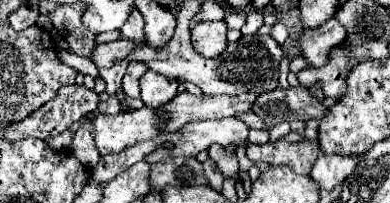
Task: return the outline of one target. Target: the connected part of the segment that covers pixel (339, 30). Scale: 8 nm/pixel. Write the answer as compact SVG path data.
M333 17L315 29L301 29L299 49L307 61L307 67L321 67L327 63L327 55L333 47L345 41L345 27Z

